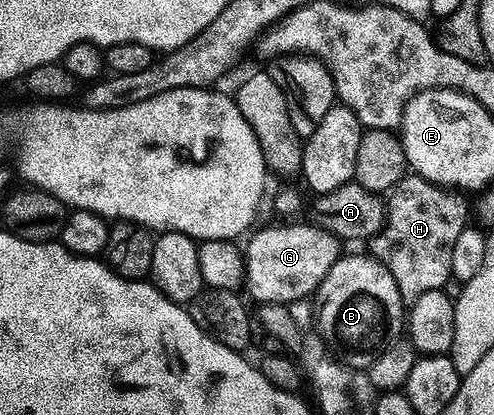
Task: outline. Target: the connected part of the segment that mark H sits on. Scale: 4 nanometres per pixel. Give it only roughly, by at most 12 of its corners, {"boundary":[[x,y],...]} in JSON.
{"boundary":[[413,173],[368,251],[403,300],[452,278],[465,194]]}

